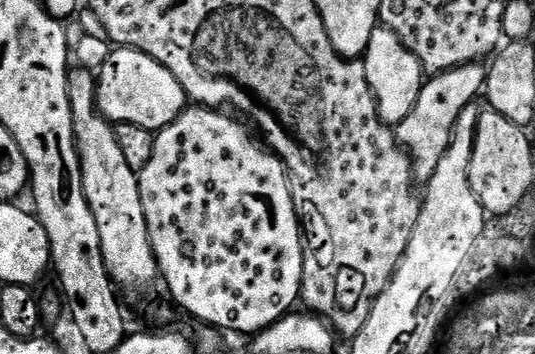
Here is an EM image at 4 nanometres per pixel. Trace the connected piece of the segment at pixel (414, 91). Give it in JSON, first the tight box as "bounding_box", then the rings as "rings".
{"bounding_box":[364,27,424,127],"rings":[[[379,27],[372,31],[372,39],[368,39],[368,47],[364,54],[364,64],[368,83],[378,100],[378,114],[385,125],[396,127],[416,107],[416,99],[420,99],[420,91],[424,84],[424,70],[420,59],[404,45],[400,35],[390,29]]]}

